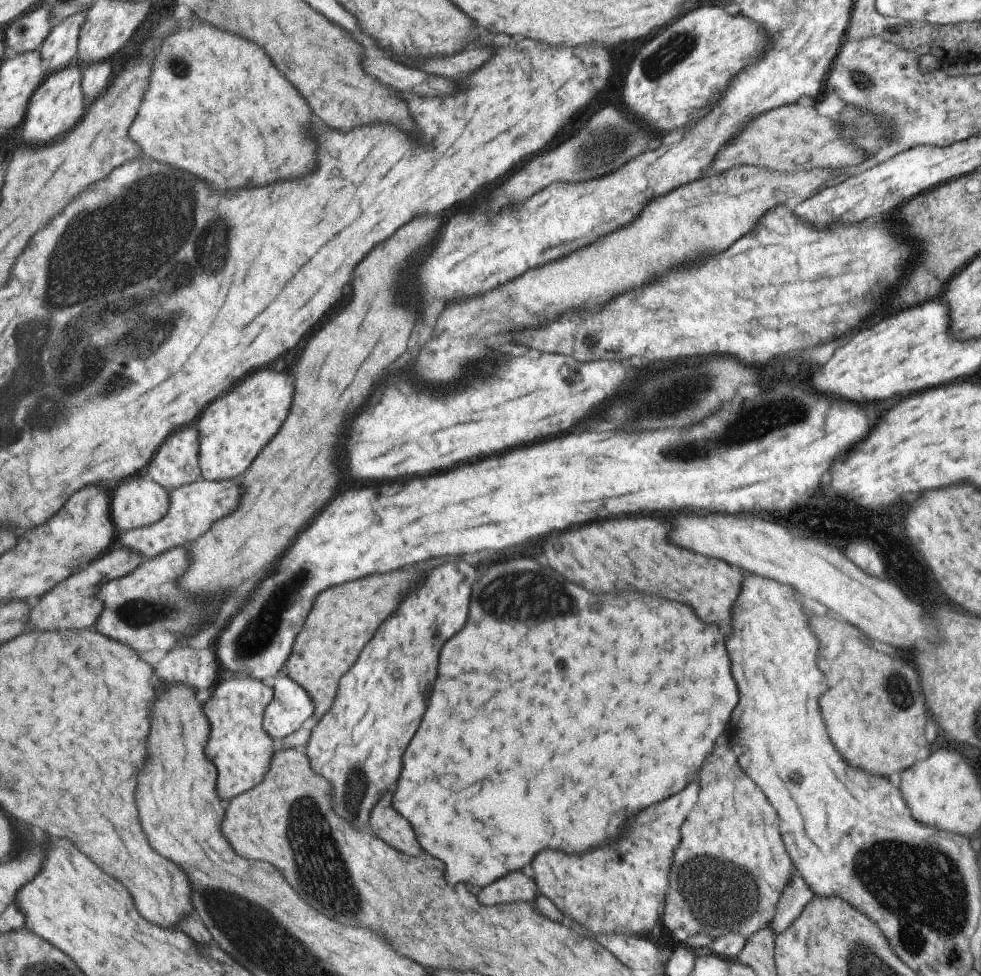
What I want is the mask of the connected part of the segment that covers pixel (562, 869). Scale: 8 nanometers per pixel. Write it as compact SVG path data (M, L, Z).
M691 782L671 798L653 804L623 824L623 836L615 844L603 844L603 850L583 854L563 854L543 850L535 858L533 870L539 892L553 900L565 916L587 926L593 932L629 932L649 936L659 926L661 906L669 886L669 870L675 846L679 844L679 826L695 804L697 786Z

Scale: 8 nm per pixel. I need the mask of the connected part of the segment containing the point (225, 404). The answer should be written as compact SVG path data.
M261 370L243 384L237 384L235 390L221 396L199 422L201 436L201 470L207 482L233 482L241 480L243 474L253 466L259 452L271 442L271 438L283 426L291 402L293 402L293 380L285 372Z

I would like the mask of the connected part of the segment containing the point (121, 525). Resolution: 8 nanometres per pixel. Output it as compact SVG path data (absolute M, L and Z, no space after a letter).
M145 472L123 482L111 500L115 500L115 508L111 508L113 522L121 536L157 524L171 510L171 494Z

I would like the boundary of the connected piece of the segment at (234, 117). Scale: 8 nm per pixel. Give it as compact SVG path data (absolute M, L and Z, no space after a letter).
M195 24L193 28L179 28L173 36L165 38L163 52L159 52L159 60L155 60L155 72L151 78L151 88L147 90L147 96L143 100L143 108L139 110L139 120L135 120L135 128L131 128L131 138L143 148L147 156L153 156L161 162L169 162L177 168L187 168L189 172L201 176L207 180L213 188L235 188L235 186L263 186L269 182L305 176L311 170L315 170L317 164L317 146L315 140L309 136L309 124L311 124L311 110L305 102L305 98L299 94L299 90L277 70L271 56L255 42L231 34L223 28L211 26L211 24Z

